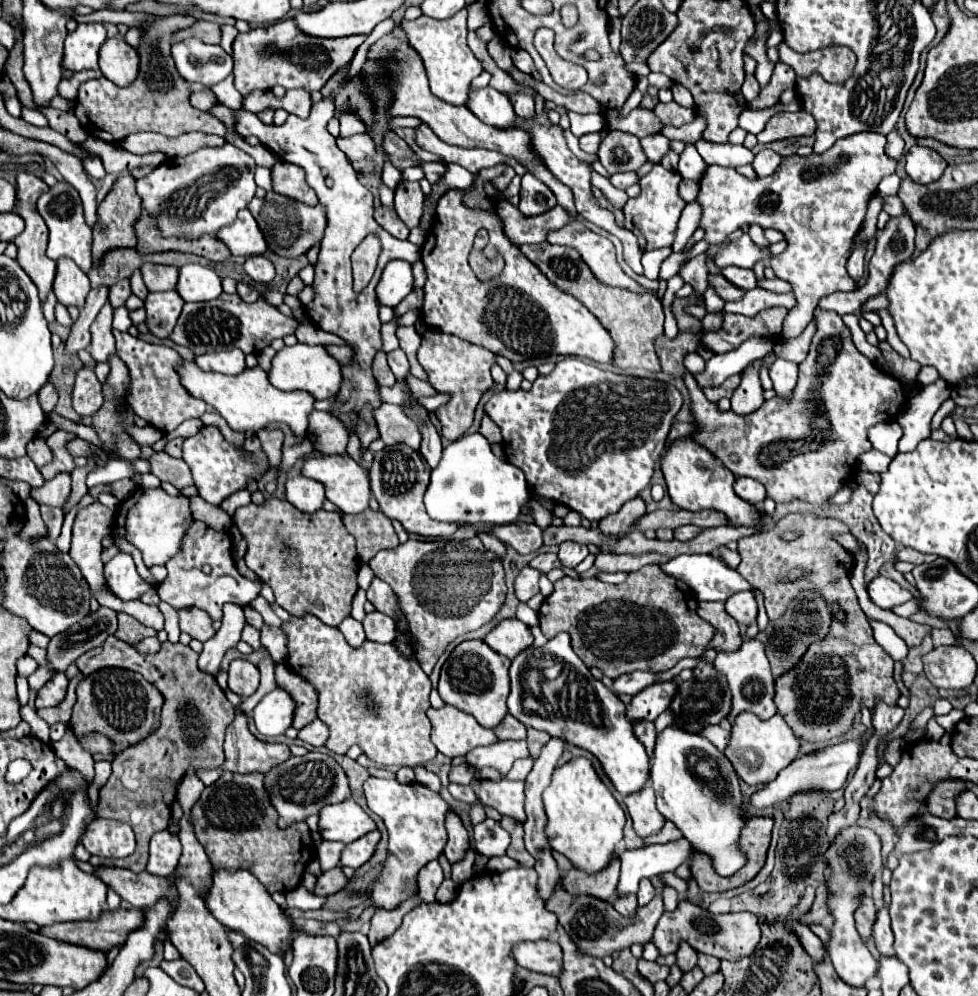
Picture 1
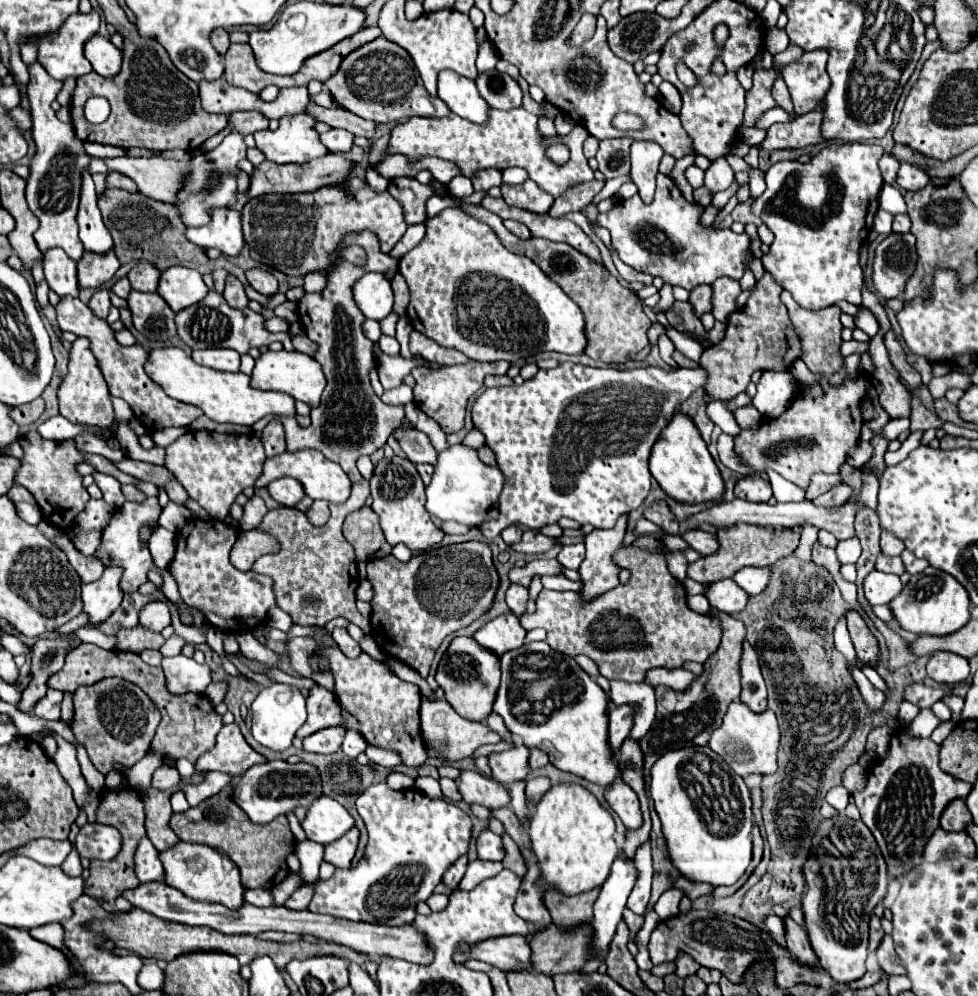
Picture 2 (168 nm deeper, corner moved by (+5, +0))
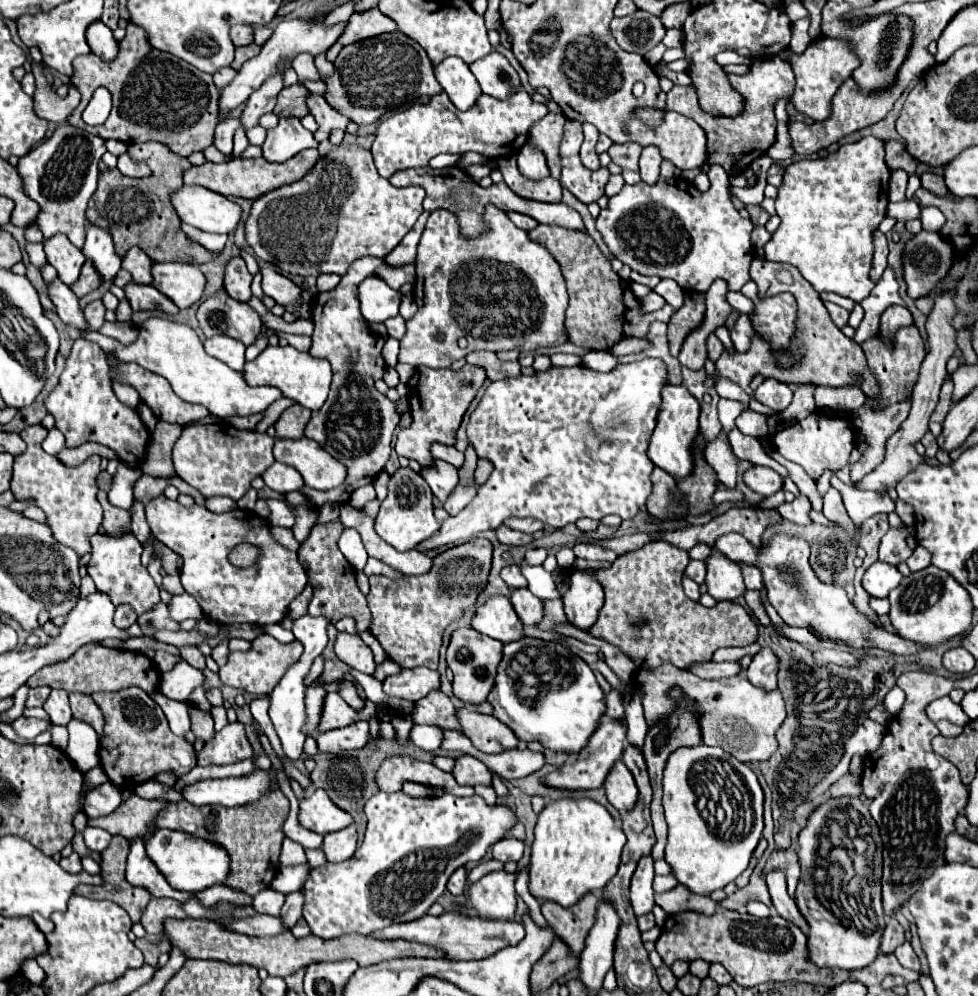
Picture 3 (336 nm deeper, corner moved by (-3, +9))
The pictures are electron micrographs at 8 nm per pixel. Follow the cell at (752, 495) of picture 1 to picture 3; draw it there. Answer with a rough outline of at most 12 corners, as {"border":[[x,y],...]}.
{"border":[[751,466],[743,480],[761,496],[773,496],[783,478],[765,466]]}

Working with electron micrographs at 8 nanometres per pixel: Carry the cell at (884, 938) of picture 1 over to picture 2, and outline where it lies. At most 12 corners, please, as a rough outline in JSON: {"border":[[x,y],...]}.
{"border":[[889,935],[877,949],[877,961],[887,975],[905,975]]}

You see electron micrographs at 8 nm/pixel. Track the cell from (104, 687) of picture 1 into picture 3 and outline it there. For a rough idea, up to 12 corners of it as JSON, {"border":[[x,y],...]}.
{"border":[[139,686],[95,692],[101,768],[135,788],[197,764]]}

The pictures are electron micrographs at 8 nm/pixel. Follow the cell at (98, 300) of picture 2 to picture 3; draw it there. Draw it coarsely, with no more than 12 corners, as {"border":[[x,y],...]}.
{"border":[[103,300],[85,306],[87,330],[99,330],[105,324]]}

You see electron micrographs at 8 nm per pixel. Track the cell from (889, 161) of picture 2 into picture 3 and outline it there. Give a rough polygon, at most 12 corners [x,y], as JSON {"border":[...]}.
{"border":[[893,170],[889,180],[889,200],[905,200],[907,174]]}

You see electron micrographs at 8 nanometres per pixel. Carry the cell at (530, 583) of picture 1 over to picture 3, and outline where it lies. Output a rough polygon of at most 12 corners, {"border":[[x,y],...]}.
{"border":[[529,588],[513,590],[511,604],[523,624],[539,624],[543,602]]}

